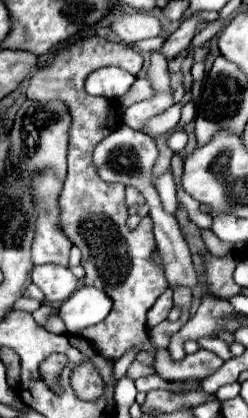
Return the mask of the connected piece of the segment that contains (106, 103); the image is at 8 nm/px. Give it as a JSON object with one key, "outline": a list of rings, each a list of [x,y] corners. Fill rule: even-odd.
{"outline":[[[88,37],[78,39],[64,47],[56,57],[42,69],[38,69],[30,77],[28,85],[28,99],[32,101],[64,101],[68,105],[72,117],[72,129],[68,139],[68,177],[64,181],[64,189],[60,193],[60,229],[72,241],[72,245],[80,247],[82,251],[82,267],[86,269],[84,285],[96,287],[104,291],[112,301],[114,307],[108,317],[88,329],[82,329],[78,335],[92,341],[94,347],[104,353],[106,357],[120,359],[130,349],[140,351],[154,351],[154,369],[166,381],[188,381],[212,375],[224,361],[210,353],[210,351],[196,351],[186,355],[182,361],[172,361],[166,349],[154,349],[148,337],[146,327],[146,313],[154,305],[154,301],[164,293],[166,279],[164,271],[150,261],[150,253],[154,249],[154,235],[152,231],[132,231],[126,225],[128,209],[124,203],[124,185],[120,183],[106,183],[96,173],[96,165],[92,163],[94,147],[108,137],[112,131],[122,125],[120,105],[108,97],[92,97],[84,91],[84,79],[94,69],[116,65],[126,69],[132,75],[138,75],[142,69],[142,55],[126,45],[114,43],[102,37]],[[88,45],[90,49],[84,49]],[[94,53],[94,57],[92,57]]]}

